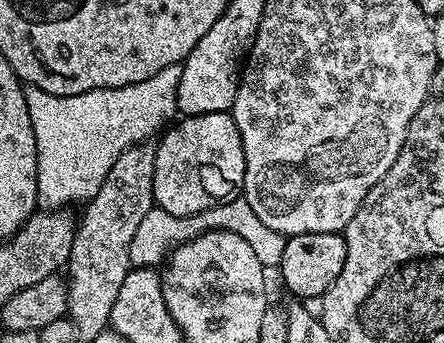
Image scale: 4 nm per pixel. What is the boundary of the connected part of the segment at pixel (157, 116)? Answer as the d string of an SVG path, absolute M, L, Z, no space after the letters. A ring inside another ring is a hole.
M175 64L166 66L166 70L158 70L158 74L146 82L117 88L95 88L73 96L46 94L46 90L41 88L25 87L26 110L30 110L30 126L34 126L38 158L37 205L44 210L67 209L69 205L64 200L64 180L96 180L96 160L117 160L127 148L145 143L152 135L155 137L169 123L167 120L177 115L178 82L182 82L182 67Z

